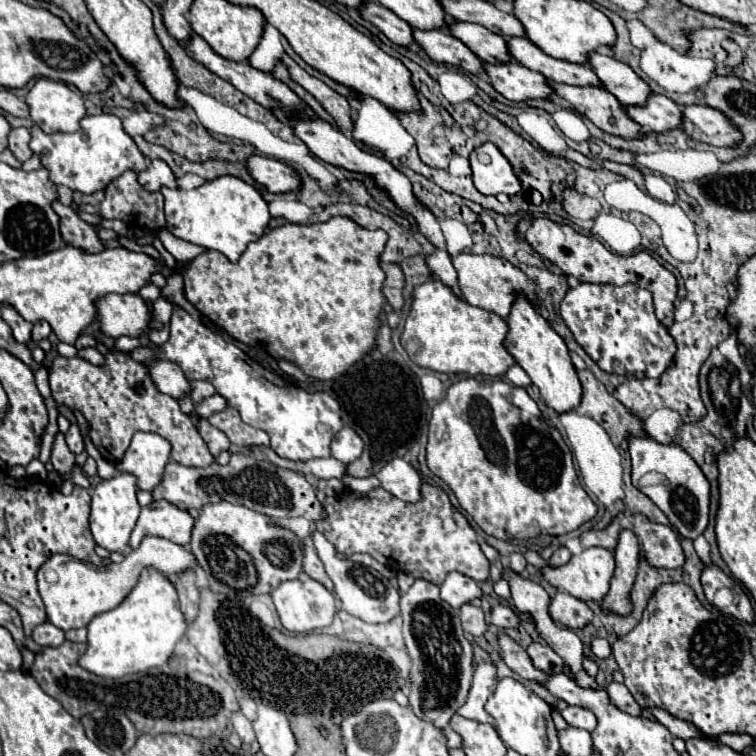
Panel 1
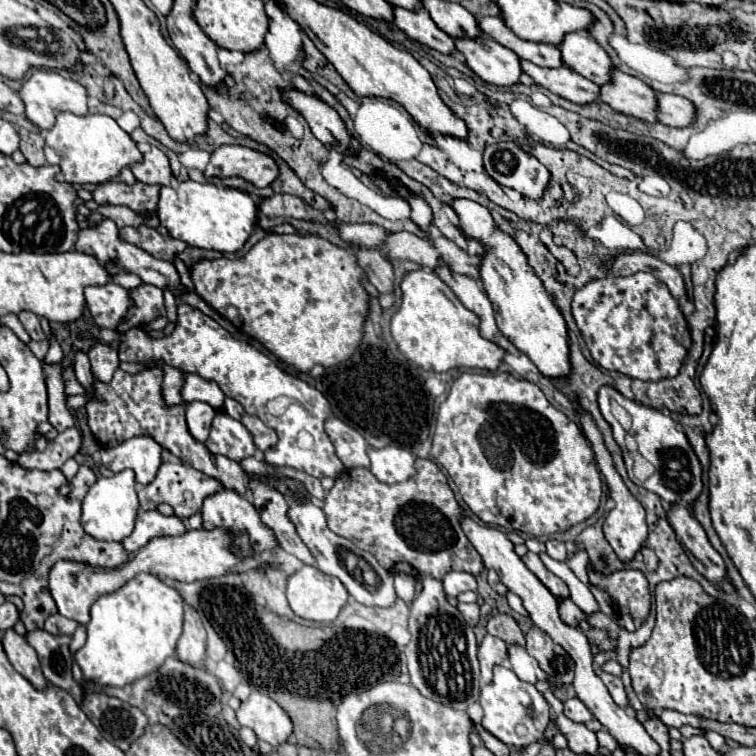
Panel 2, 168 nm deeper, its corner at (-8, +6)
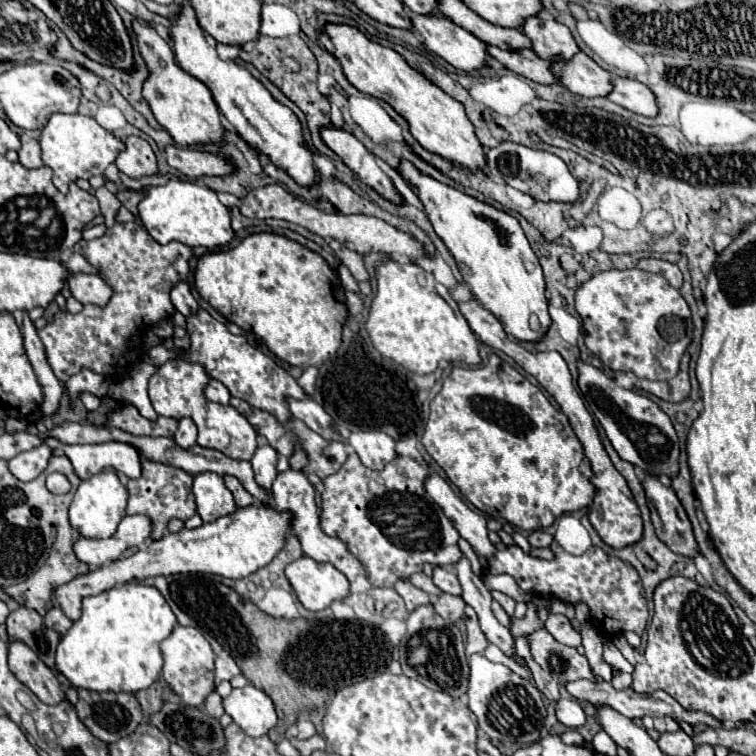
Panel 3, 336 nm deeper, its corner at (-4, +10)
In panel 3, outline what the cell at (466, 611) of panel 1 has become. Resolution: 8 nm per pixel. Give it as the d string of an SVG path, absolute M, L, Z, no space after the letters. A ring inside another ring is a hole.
M448 593L438 595L432 603L434 603L436 613L442 615L444 619L450 619L450 621L460 621L464 607L466 607L462 597L454 597L454 595L448 595Z

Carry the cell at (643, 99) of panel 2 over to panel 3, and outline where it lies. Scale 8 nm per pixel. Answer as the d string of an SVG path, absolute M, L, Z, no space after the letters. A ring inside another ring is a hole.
M576 53L570 61L552 65L560 77L560 85L582 97L606 97L610 93L612 73L602 69L594 59L584 53Z

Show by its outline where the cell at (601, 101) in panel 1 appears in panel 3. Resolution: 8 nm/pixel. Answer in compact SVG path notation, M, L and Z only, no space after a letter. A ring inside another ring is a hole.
M488 47L488 53L498 59L500 63L504 63L510 71L514 71L516 75L522 75L530 81L542 83L542 85L554 85L558 81L554 81L554 73L550 73L550 63L546 59L540 59L534 51L530 49L522 49L522 51L504 51L498 47Z

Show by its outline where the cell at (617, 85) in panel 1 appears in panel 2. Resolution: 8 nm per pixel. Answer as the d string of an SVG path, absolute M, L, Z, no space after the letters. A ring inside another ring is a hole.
M588 31L566 33L558 49L562 53L562 65L590 79L596 85L602 85L602 81L606 81L606 73L610 73L612 69L610 57L590 37Z

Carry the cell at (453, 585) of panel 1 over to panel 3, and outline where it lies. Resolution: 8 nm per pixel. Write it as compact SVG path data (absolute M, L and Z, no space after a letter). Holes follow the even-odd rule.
M436 567L434 569L434 575L432 575L432 581L444 591L444 593L450 593L450 595L460 595L462 593L462 587L458 585L458 577L454 571L446 569L446 567Z

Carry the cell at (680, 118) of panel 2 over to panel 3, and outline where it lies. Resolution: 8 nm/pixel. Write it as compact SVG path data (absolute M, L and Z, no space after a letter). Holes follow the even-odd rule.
M614 77L612 83L614 83L614 91L608 95L612 103L622 105L624 109L644 117L656 117L660 113L654 91L648 89L644 83L628 77Z

